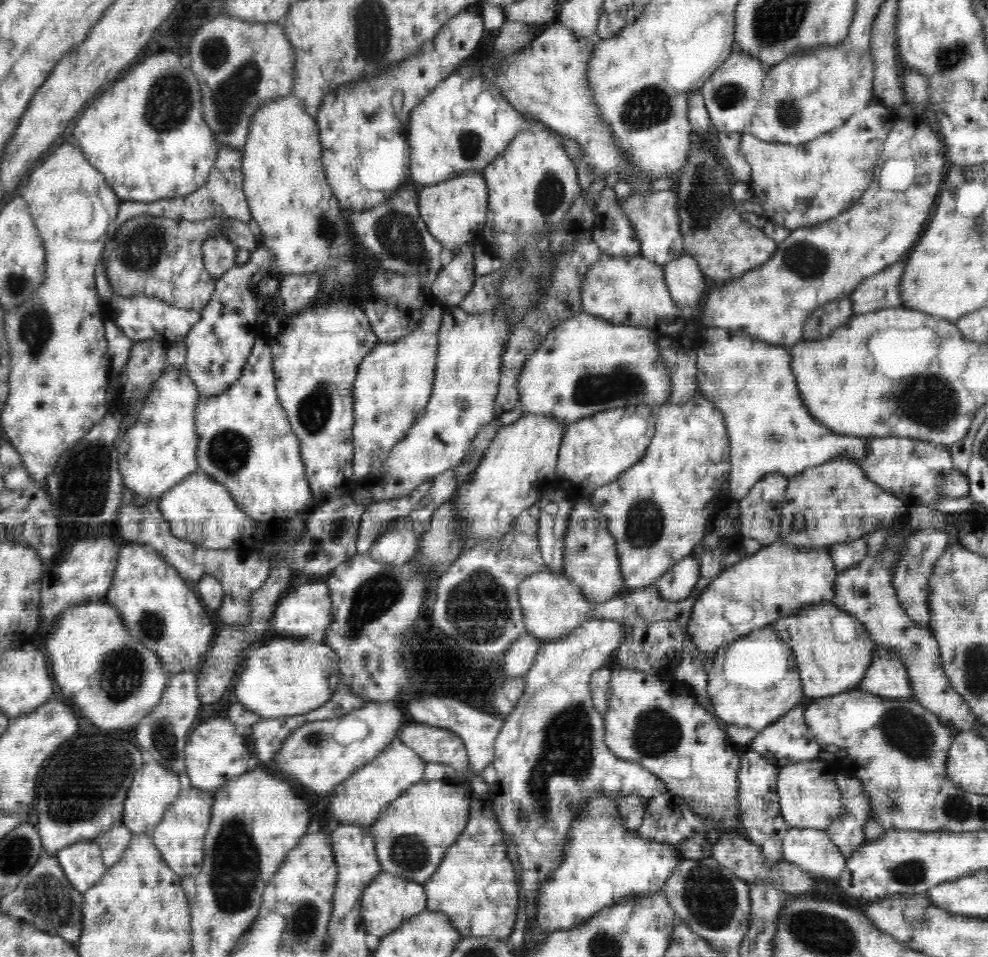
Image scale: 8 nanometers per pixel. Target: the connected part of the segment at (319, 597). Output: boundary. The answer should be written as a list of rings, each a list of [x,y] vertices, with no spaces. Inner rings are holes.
[[[301,580],[293,585],[277,604],[272,616],[272,629],[280,634],[308,636],[312,632],[323,633],[334,620],[335,610],[327,583],[315,580]]]

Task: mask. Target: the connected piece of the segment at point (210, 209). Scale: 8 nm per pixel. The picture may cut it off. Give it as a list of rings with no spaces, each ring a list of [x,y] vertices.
[[[222,147],[219,149],[215,166],[209,174],[208,180],[203,187],[183,197],[155,200],[151,203],[135,203],[123,201],[119,206],[114,229],[122,226],[126,220],[140,215],[154,215],[174,220],[187,220],[190,222],[203,221],[206,219],[228,217],[242,222],[250,220],[250,207],[244,195],[243,186],[243,149],[236,147]]]

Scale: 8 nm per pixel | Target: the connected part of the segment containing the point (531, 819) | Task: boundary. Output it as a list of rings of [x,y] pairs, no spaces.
[[[590,619],[575,628],[570,635],[560,639],[547,640],[534,658],[532,666],[524,674],[524,694],[518,704],[504,719],[495,742],[493,765],[497,781],[489,790],[490,803],[501,829],[516,847],[520,860],[519,886],[528,905],[527,924],[536,918],[538,892],[542,885],[553,877],[553,873],[564,861],[563,851],[569,846],[570,828],[578,818],[580,808],[588,804],[592,796],[640,796],[644,799],[664,794],[666,785],[654,773],[642,765],[618,758],[605,744],[605,722],[600,713],[595,712],[591,697],[591,674],[606,664],[606,659],[622,641],[628,637],[627,629],[620,621]]]

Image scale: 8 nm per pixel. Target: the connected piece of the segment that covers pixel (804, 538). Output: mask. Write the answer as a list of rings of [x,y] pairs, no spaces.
[[[842,457],[804,469],[788,478],[787,492],[781,508],[780,536],[781,541],[799,548],[828,549],[832,544],[852,542],[864,534],[874,532],[876,528],[888,528],[896,518],[906,512],[904,502],[885,492],[881,486],[873,483],[857,463]]]

